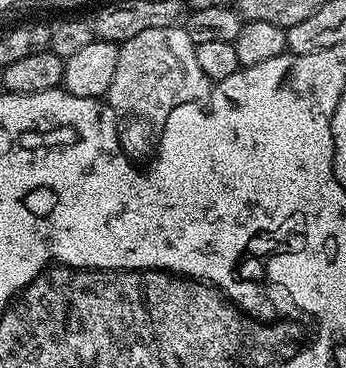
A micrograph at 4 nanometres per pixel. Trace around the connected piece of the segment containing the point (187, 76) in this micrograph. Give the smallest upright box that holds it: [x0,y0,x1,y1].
[106,25,213,115]

